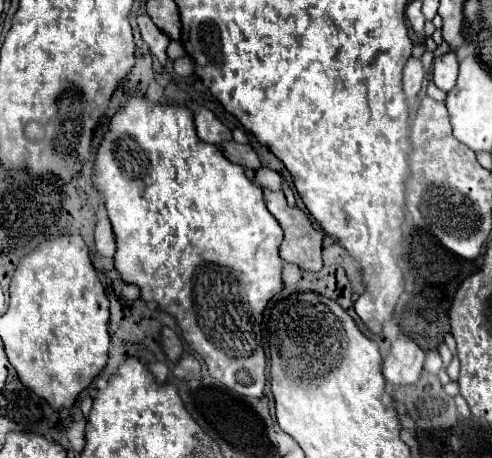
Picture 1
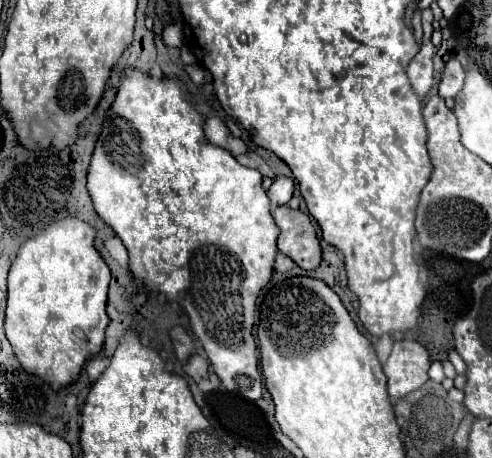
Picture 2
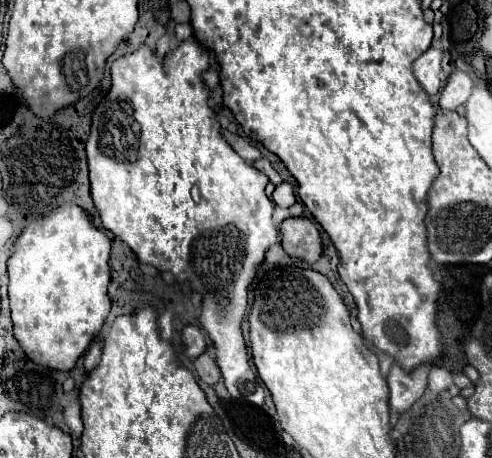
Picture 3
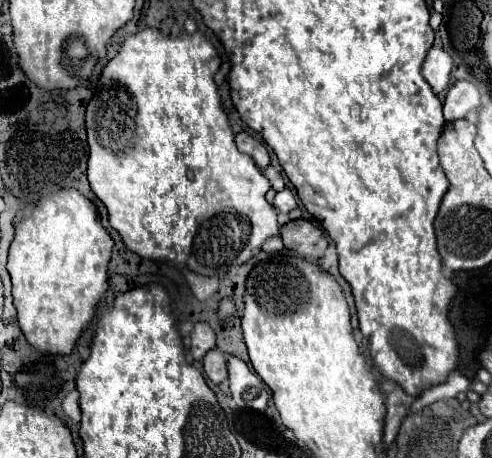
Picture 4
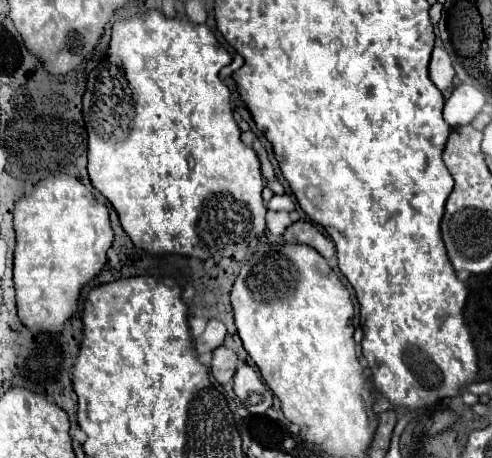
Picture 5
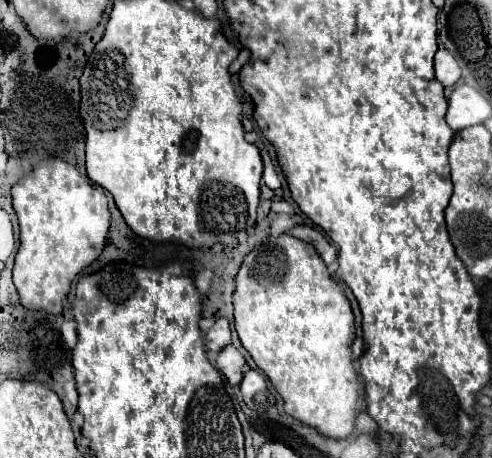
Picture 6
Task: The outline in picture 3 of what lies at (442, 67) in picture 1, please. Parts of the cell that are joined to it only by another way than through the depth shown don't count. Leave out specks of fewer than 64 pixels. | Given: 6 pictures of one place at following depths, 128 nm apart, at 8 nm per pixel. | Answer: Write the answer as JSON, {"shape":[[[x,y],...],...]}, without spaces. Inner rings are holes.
{"shape":[[[464,72],[450,74],[450,78],[440,94],[440,102],[438,102],[440,108],[442,110],[456,110],[458,106],[462,106],[468,100],[468,96],[472,94],[472,88],[474,88],[474,84],[468,74],[464,74]]]}

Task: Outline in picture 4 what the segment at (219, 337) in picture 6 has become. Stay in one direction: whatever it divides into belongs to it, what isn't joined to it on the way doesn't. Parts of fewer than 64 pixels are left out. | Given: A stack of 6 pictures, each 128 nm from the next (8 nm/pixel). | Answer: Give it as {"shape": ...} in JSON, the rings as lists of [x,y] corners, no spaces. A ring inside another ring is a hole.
{"shape":[[[198,322],[192,330],[192,346],[190,346],[190,354],[196,362],[200,362],[208,350],[212,350],[216,346],[216,332],[210,324],[206,322]]]}

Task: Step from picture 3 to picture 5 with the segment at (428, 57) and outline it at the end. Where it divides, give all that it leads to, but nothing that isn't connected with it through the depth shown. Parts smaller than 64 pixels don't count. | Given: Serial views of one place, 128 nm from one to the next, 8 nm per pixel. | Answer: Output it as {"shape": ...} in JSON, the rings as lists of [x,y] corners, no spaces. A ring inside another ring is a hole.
{"shape":[[[434,48],[430,60],[430,80],[438,86],[438,90],[446,90],[452,86],[454,80],[454,66],[444,48]]]}

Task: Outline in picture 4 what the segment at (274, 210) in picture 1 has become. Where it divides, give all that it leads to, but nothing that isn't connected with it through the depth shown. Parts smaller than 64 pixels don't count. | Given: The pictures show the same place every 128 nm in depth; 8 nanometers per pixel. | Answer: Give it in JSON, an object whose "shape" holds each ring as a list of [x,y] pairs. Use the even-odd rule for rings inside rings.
{"shape":[[[304,218],[292,220],[286,226],[282,226],[280,236],[288,250],[294,250],[300,256],[310,258],[310,260],[322,258],[326,252],[326,246],[328,246],[328,240],[322,234],[322,230]]]}

